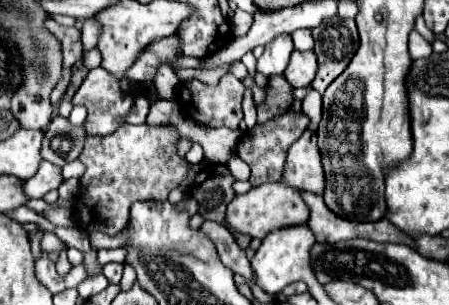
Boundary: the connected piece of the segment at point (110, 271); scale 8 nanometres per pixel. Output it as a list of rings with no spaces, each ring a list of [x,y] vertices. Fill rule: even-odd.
[[[121,263],[103,265],[103,275],[109,279],[109,283],[119,283],[121,281],[121,273],[123,273],[123,265]]]

